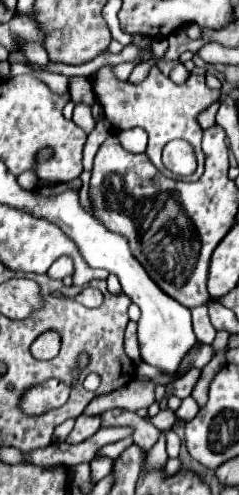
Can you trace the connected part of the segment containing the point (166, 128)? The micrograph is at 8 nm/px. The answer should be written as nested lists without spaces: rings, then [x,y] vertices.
[[[105,65],[99,71],[95,71],[89,77],[89,81],[91,81],[91,87],[93,87],[95,99],[103,107],[103,115],[111,123],[113,133],[133,129],[133,127],[145,129],[147,135],[149,135],[149,145],[147,145],[149,159],[167,177],[170,177],[170,172],[161,163],[161,151],[167,145],[167,141],[185,139],[195,150],[198,163],[196,171],[186,180],[197,181],[201,177],[204,171],[205,156],[201,151],[203,129],[197,123],[197,115],[203,109],[207,109],[211,103],[215,103],[221,95],[219,91],[213,91],[205,85],[205,75],[195,75],[193,73],[193,75],[189,75],[189,79],[185,83],[177,85],[169,77],[165,77],[157,67],[151,67],[149,75],[141,83],[129,83],[129,81],[119,81],[113,75],[113,67]]]

